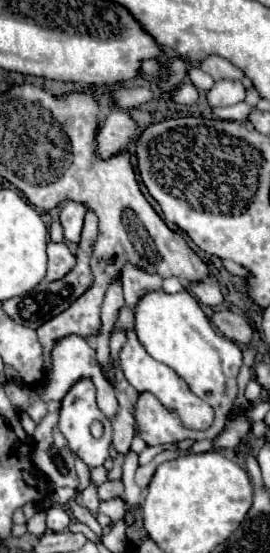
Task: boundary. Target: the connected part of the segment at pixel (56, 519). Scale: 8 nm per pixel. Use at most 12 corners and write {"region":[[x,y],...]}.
{"region":[[47,509],[47,529],[65,531],[69,515],[63,509]]}

